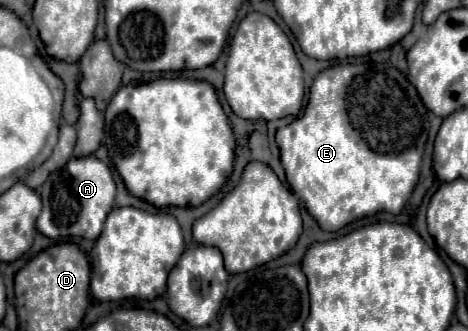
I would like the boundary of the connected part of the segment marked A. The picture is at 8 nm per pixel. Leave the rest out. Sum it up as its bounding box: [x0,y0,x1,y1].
[36,155,116,239]

